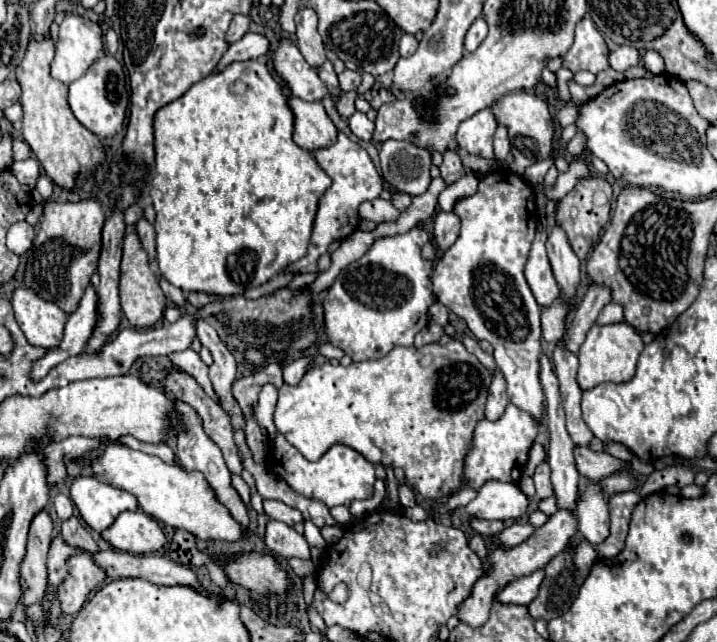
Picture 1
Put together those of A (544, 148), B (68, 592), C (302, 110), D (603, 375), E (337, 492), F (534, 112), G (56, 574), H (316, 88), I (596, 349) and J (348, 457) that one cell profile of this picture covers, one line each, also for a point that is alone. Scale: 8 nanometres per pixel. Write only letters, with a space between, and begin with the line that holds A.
A F
B
C
D I
E J
G
H

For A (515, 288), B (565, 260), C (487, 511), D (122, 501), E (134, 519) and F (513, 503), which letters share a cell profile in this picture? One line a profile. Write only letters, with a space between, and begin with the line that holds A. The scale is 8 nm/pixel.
A
B
C F
D
E

